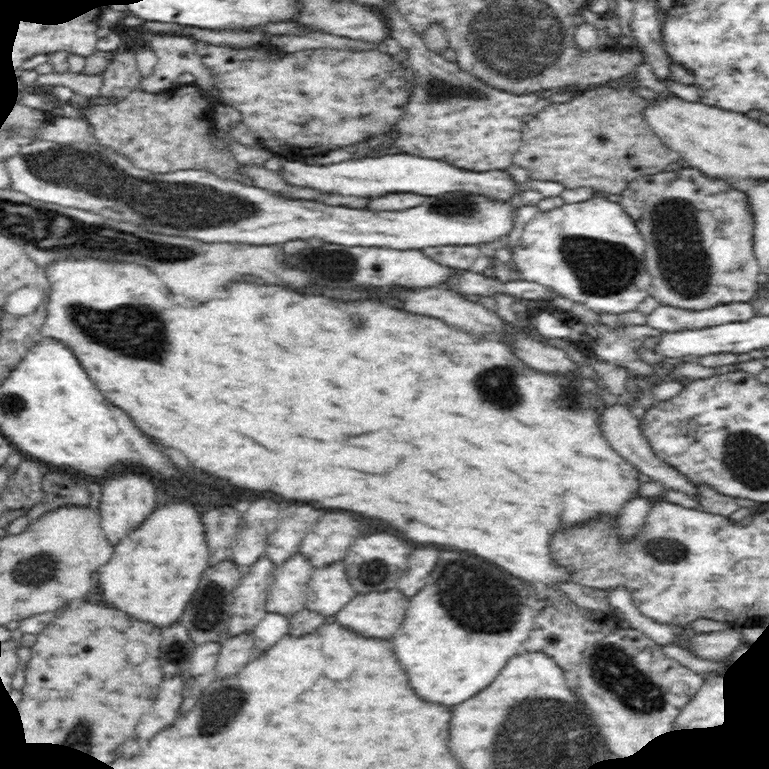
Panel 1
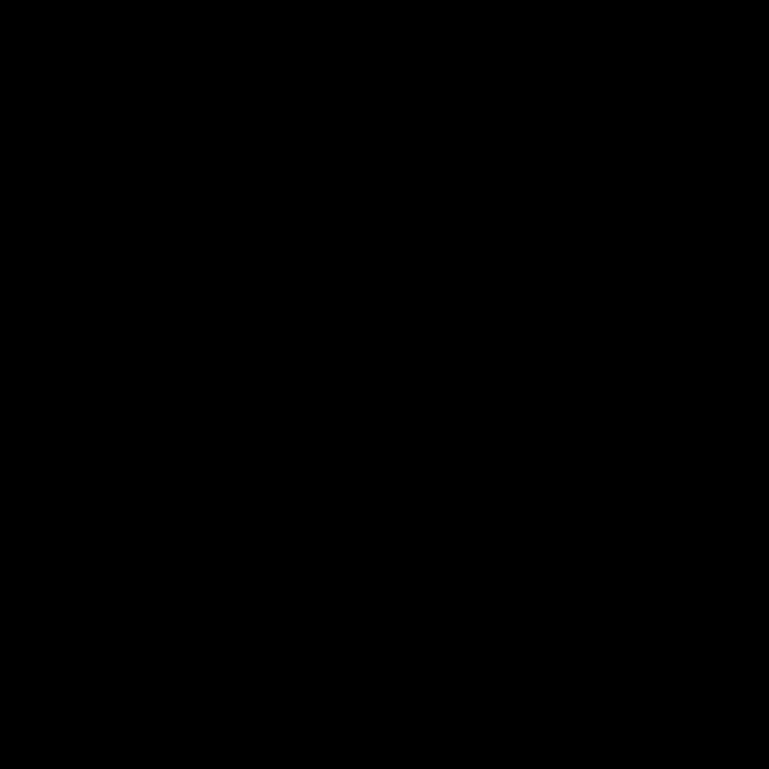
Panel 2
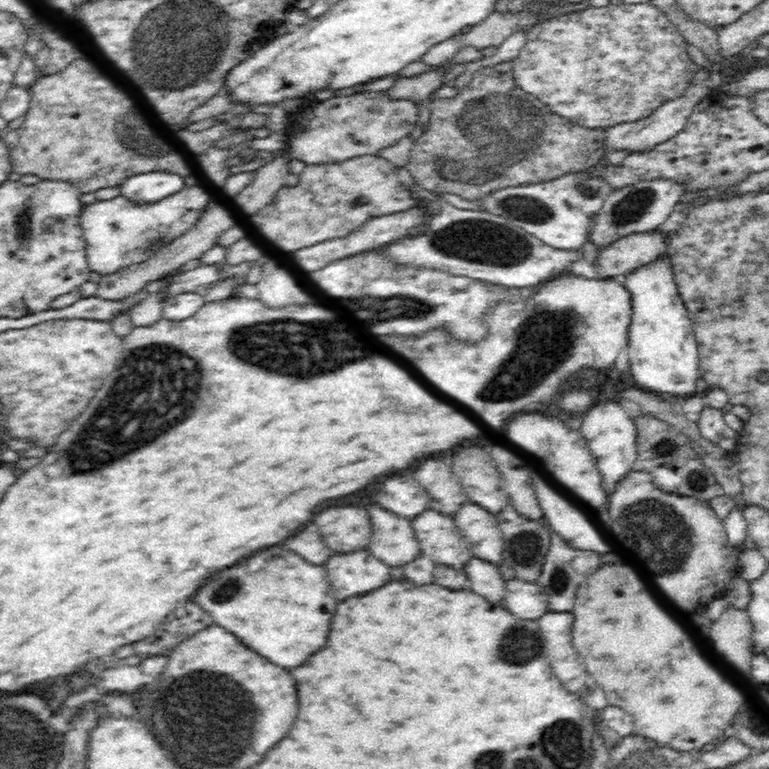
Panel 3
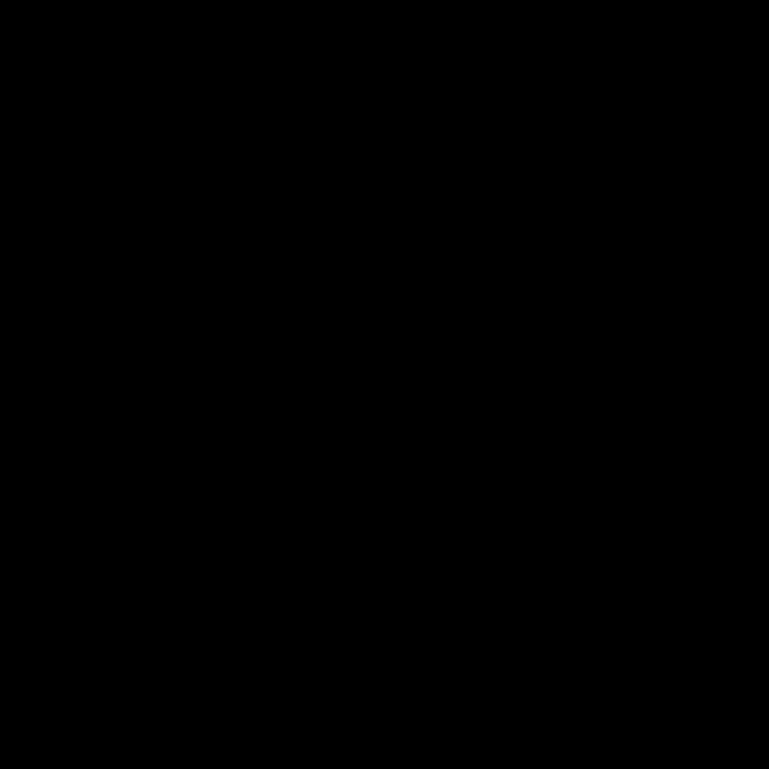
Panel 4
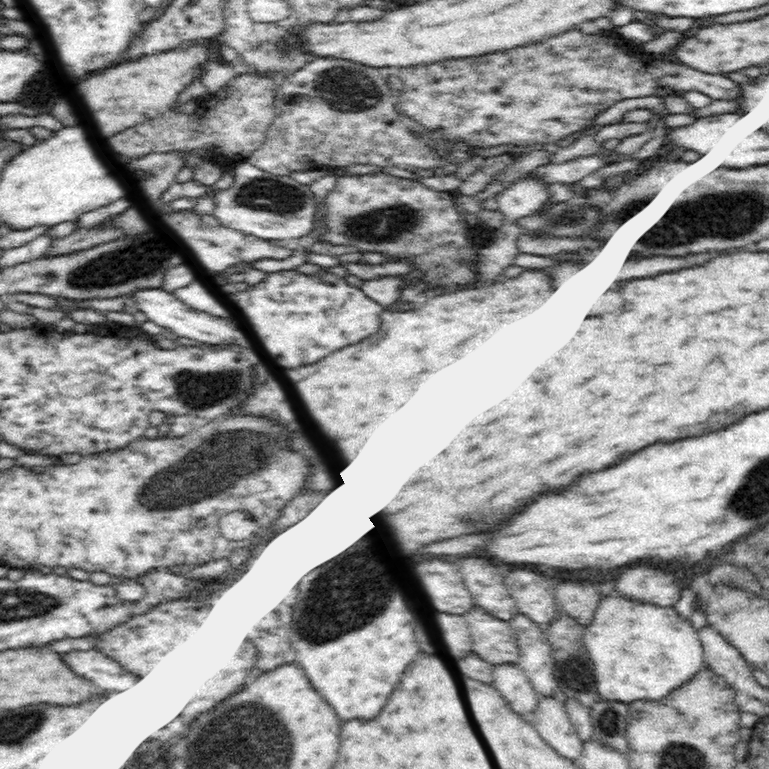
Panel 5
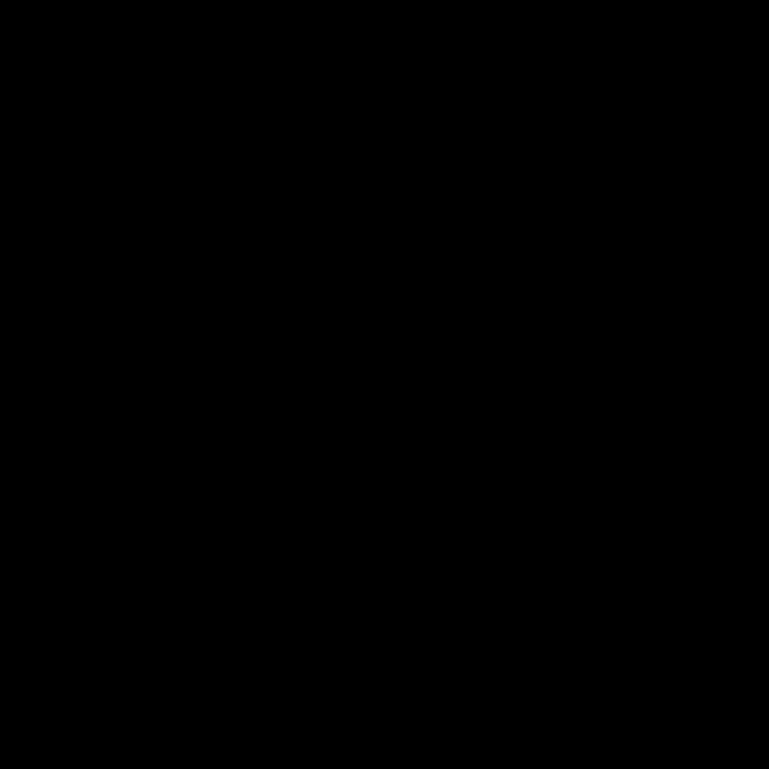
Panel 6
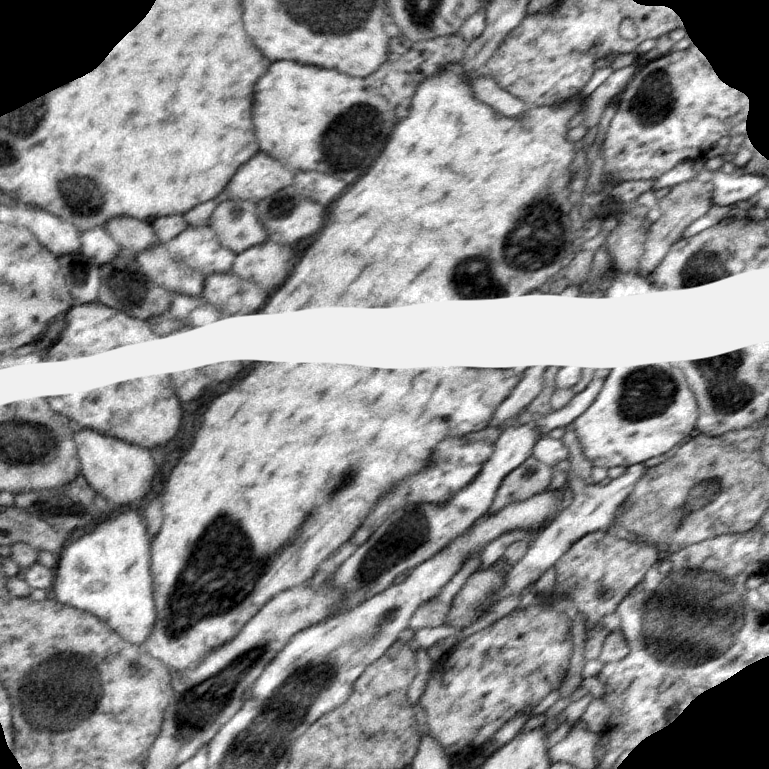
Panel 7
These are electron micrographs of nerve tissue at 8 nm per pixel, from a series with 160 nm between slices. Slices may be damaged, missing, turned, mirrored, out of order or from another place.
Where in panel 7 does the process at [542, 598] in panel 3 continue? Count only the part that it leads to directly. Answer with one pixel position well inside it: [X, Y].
[98, 247]

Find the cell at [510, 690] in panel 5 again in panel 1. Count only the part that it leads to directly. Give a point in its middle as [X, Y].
[271, 629]

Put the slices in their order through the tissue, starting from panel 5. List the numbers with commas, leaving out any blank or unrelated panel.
5, 1, 7, 3

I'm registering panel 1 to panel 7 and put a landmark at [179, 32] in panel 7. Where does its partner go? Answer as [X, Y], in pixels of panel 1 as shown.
[388, 766]

